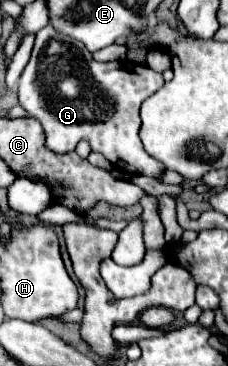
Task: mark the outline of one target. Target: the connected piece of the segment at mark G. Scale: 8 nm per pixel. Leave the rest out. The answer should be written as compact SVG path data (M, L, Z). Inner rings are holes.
M45 26L37 32L33 54L29 64L23 70L19 84L19 104L37 118L45 128L47 148L57 154L67 154L75 150L81 140L87 140L93 152L103 154L113 166L129 172L153 176L165 172L165 166L149 156L139 138L141 118L139 108L145 98L155 94L163 86L163 76L149 66L135 64L129 60L117 62L95 62L89 50L57 30L53 26ZM59 64L73 64L73 74L69 72L59 82ZM91 84L99 84L105 94L103 102L95 102L91 106Z

